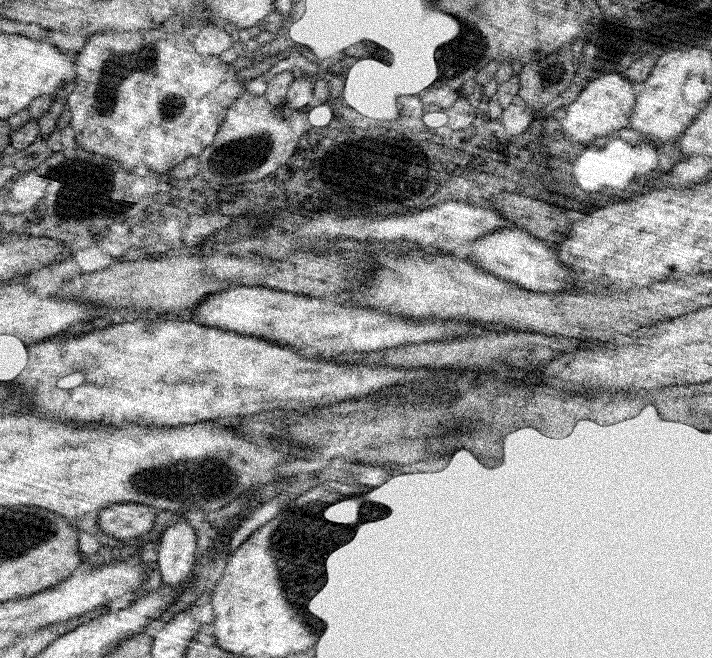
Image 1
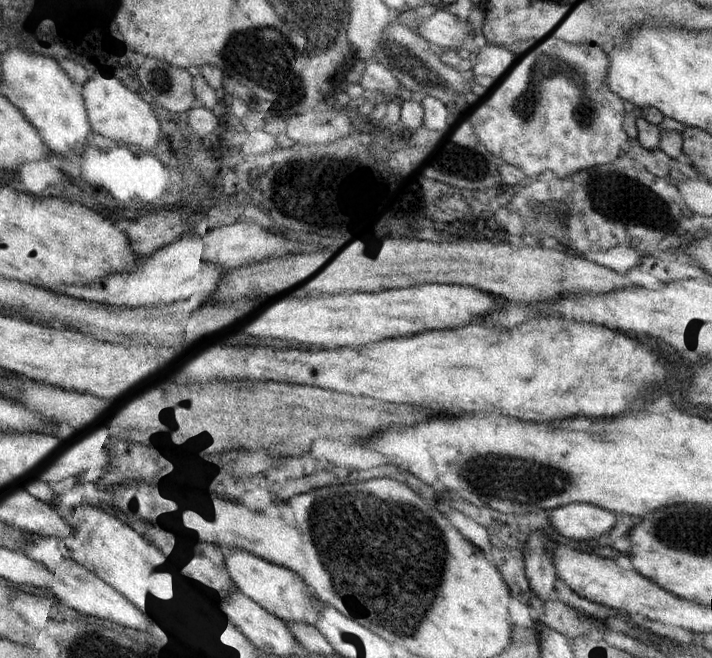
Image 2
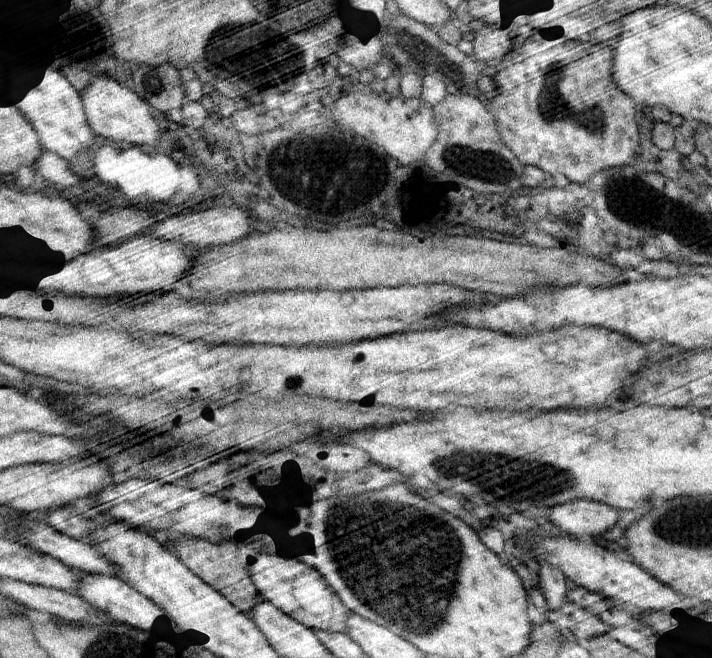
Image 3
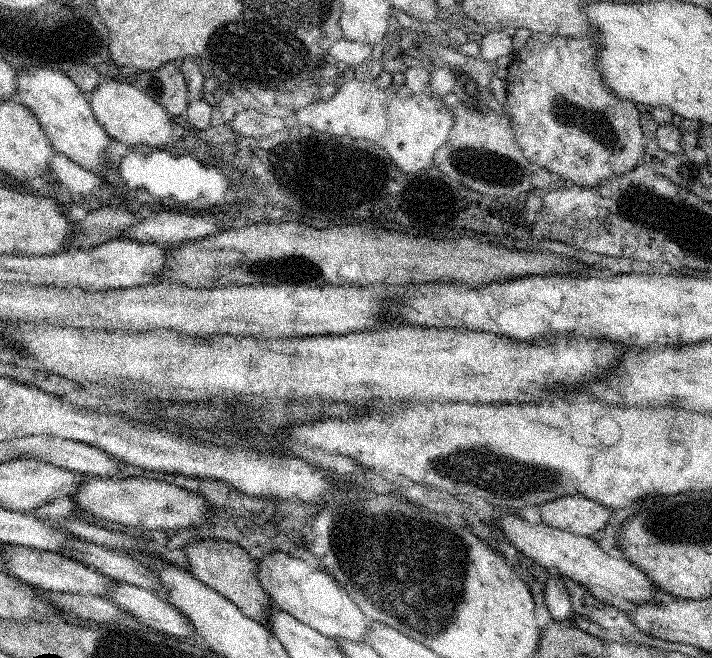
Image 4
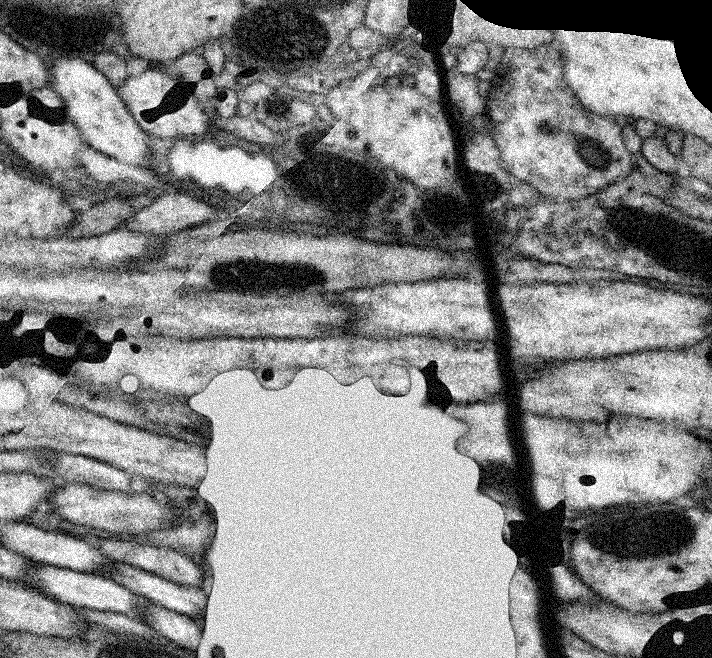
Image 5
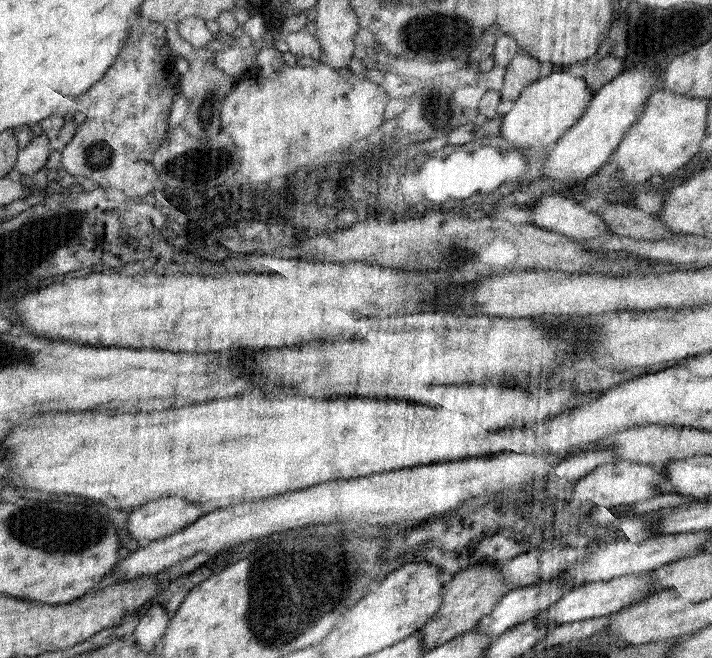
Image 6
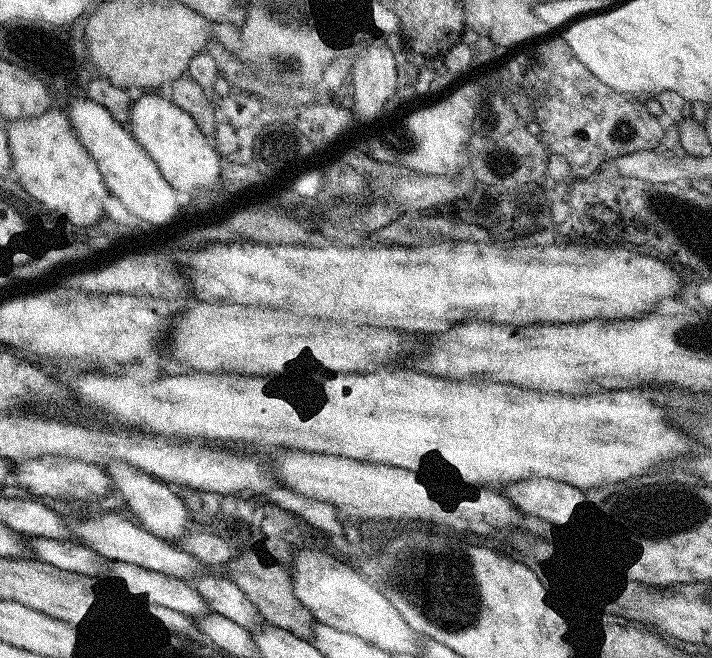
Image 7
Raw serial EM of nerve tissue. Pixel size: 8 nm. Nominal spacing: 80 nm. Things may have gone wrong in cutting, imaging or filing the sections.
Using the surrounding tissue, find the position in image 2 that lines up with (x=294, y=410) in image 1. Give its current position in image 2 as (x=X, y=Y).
(x=416, y=404)

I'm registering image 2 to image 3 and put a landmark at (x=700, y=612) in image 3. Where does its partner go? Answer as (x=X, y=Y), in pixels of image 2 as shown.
(x=693, y=617)

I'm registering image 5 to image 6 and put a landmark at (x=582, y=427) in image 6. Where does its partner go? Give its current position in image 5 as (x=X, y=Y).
(x=112, y=446)

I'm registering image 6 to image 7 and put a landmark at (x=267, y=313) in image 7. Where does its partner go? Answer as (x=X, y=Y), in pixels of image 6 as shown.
(x=424, y=320)

